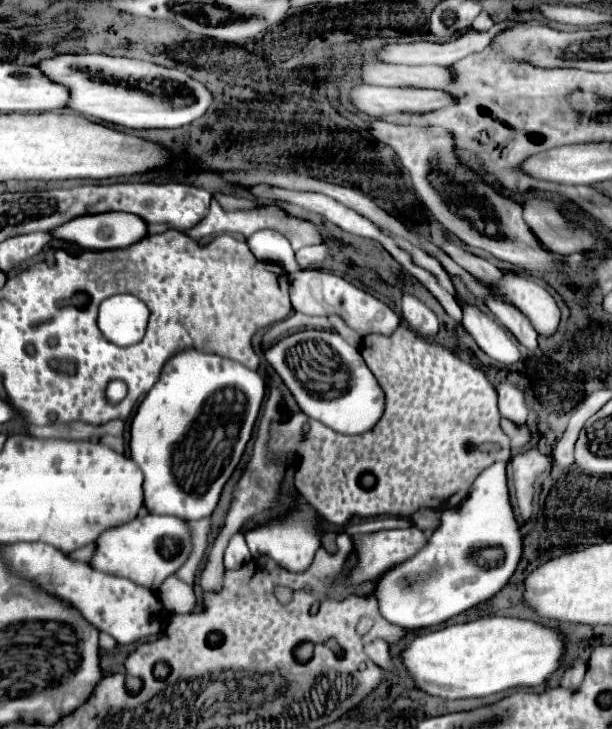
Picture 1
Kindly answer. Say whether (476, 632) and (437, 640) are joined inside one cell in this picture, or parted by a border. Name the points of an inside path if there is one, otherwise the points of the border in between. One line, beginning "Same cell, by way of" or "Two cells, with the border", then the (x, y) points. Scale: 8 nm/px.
Same cell, by way of (456, 635)

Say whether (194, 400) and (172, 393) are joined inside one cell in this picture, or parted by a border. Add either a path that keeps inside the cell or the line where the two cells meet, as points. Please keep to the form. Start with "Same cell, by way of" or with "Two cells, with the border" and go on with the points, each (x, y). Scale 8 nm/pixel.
Same cell, by way of (183, 397)

